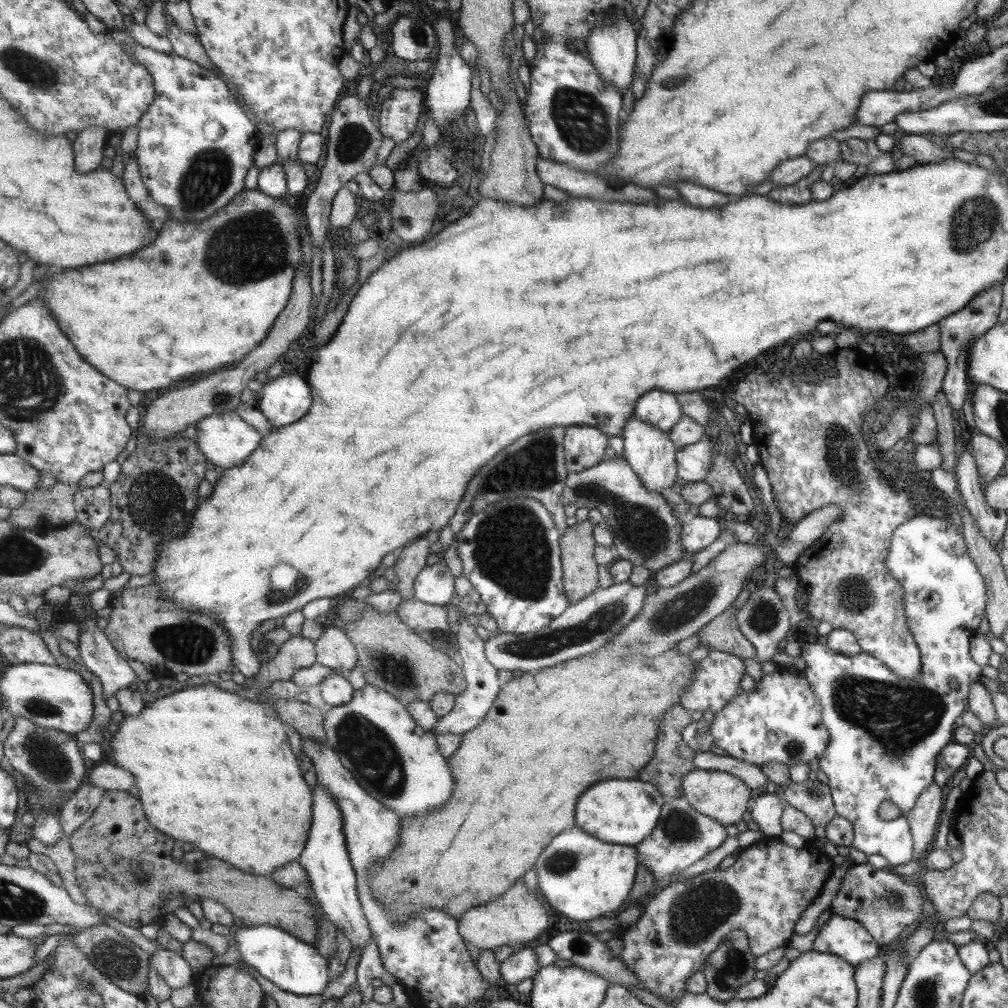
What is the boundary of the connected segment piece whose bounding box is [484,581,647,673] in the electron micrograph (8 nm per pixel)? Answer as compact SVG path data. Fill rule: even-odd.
M627 581L613 584L608 588L599 587L578 601L569 602L569 606L562 614L541 631L527 634L492 633L484 644L486 659L497 670L505 673L512 670L533 673L539 669L577 659L603 647L611 636L618 634L619 630L641 610L646 596L643 585L631 585Z

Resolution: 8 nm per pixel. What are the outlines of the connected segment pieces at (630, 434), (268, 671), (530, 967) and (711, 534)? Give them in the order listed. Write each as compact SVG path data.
M634 414L626 420L624 431L621 434L623 439L622 457L628 462L633 471L638 475L639 480L645 488L657 491L658 493L670 488L677 478L676 452L677 447L668 437L655 425L639 420Z
M302 634L292 636L278 649L275 657L262 663L262 669L254 677L255 681L242 690L241 696L256 700L259 692L276 680L292 680L295 670L309 668L318 659L316 642Z
M531 950L511 953L505 960L498 963L502 984L517 984L524 978L532 978L538 968L535 953Z
M696 515L683 523L681 542L686 554L694 554L709 546L719 536L719 524L714 518Z

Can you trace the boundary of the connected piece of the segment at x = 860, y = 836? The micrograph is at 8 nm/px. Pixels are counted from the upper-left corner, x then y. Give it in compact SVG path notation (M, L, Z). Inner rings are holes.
M915 516L908 520L907 523L900 524L891 533L891 540L889 540L889 552L887 552L887 558L885 558L885 567L890 574L893 575L893 579L901 586L903 591L903 609L905 610L905 623L907 629L911 632L915 646L919 651L919 663L921 668L919 674L914 679L904 679L898 677L895 673L891 672L880 660L869 656L867 653L859 653L850 657L837 654L834 649L830 649L827 645L823 644L801 644L800 656L803 657L804 669L801 674L805 677L805 680L812 686L816 696L818 697L818 703L822 707L822 723L830 733L830 740L827 743L827 748L823 751L823 754L818 759L821 772L825 774L828 780L828 786L830 788L831 799L833 802L834 812L836 816L847 820L852 825L852 842L851 847L865 856L871 856L871 854L879 854L888 862L888 867L902 865L911 861L911 857L914 856L914 840L913 833L910 831L909 822L907 821L907 813L914 808L917 803L918 797L930 787L934 782L934 772L937 768L937 756L941 754L941 750L953 740L955 718L960 716L963 711L966 710L966 698L970 692L971 684L978 680L979 668L977 664L969 658L969 639L973 634L973 630L979 626L979 620L983 620L983 616L986 616L985 608L985 588L986 584L983 581L982 573L978 571L977 566L971 557L966 553L964 545L964 538L962 533L957 531L956 526L951 524L948 518L929 518L929 516ZM949 680L955 680L957 682L957 689L951 689L947 682ZM881 802L891 802L899 809L899 817L895 820L883 820L877 816L877 807Z

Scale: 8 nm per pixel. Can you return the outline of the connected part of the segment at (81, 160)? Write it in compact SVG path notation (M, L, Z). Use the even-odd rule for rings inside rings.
M92 126L77 135L73 143L78 172L92 173L101 166L108 139L108 129L97 126Z

